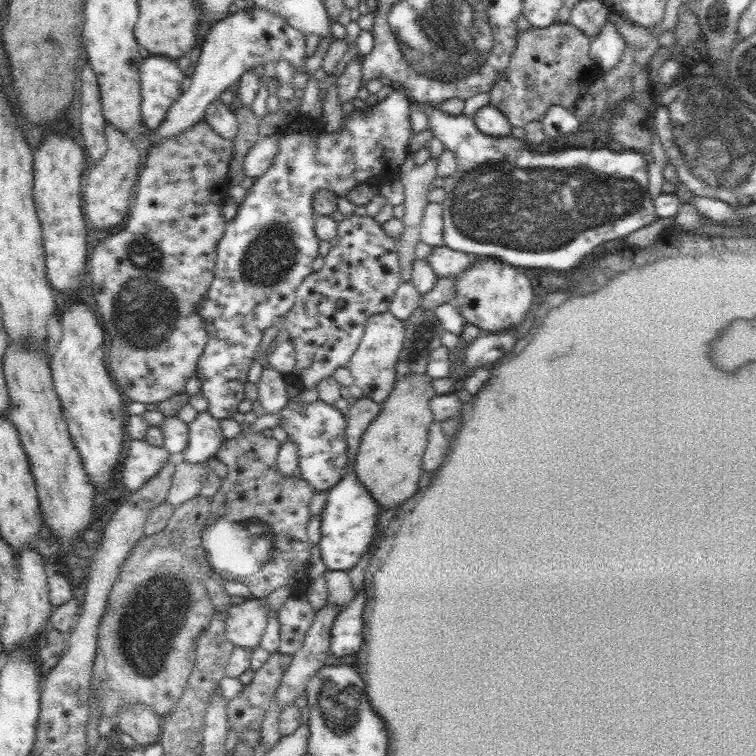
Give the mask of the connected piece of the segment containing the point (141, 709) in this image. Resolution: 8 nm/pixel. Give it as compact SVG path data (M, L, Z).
M147 705L127 706L114 719L117 728L134 739L136 747L159 741L163 718Z

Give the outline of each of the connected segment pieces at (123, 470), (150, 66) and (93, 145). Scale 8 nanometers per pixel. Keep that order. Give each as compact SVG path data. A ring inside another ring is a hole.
M132 439L128 442L128 454L124 466L120 466L120 482L131 491L146 484L170 460L166 448L150 444L145 439Z
M164 56L143 59L139 73L142 122L155 131L166 118L168 109L183 93L188 76L174 60Z
M86 61L86 66L80 74L80 122L81 133L84 138L86 150L88 150L90 158L100 161L104 157L107 149L107 140L105 136L105 126L107 125L104 118L100 91L96 73L92 71L90 61Z

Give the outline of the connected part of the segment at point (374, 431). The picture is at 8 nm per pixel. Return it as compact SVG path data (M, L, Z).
M428 374L409 375L396 380L394 389L383 402L380 414L366 429L357 452L355 473L372 498L385 511L402 505L414 496L423 473L423 456L433 418L430 401L438 393Z

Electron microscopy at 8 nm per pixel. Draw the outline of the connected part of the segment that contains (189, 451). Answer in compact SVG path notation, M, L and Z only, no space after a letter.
M208 411L198 413L188 428L188 446L183 452L186 462L203 463L217 453L226 440L220 420Z

